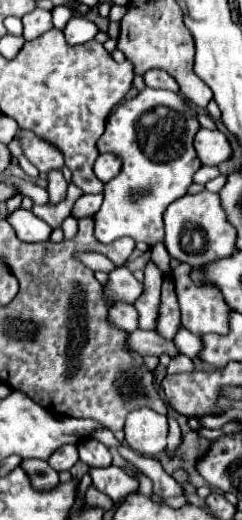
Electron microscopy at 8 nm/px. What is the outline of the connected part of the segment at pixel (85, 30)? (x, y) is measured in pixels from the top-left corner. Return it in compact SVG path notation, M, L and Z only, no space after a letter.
M73 16L73 18L67 22L67 26L65 26L63 32L65 32L67 44L75 46L75 44L85 44L85 42L93 40L95 34L99 32L99 28L97 28L91 20L87 20L87 18L83 18L83 16Z

